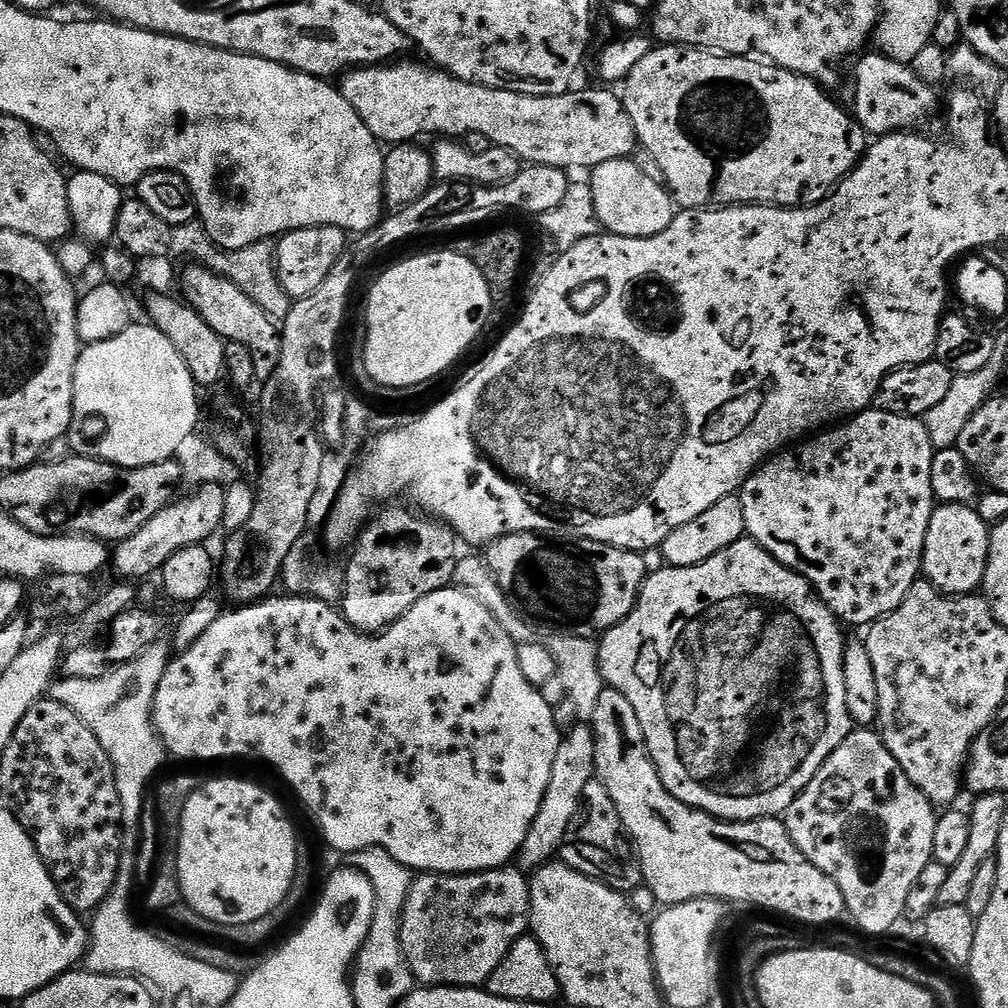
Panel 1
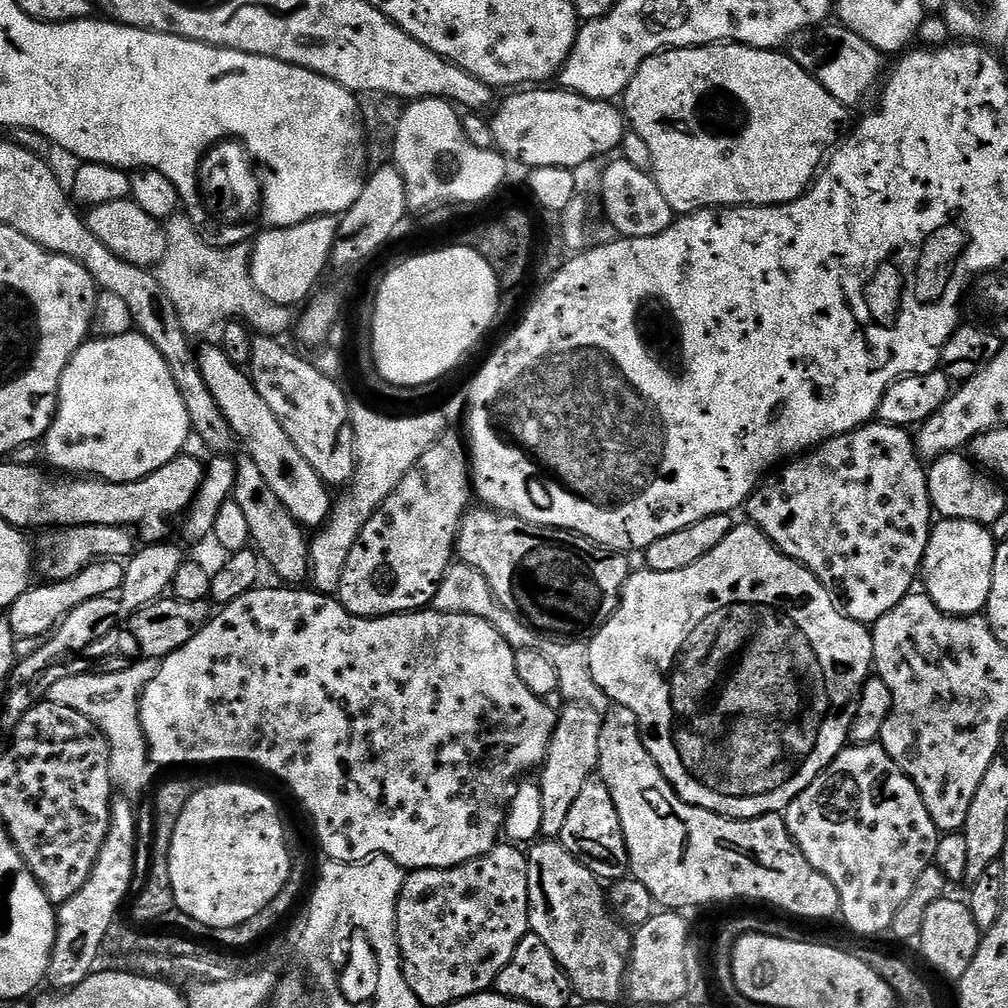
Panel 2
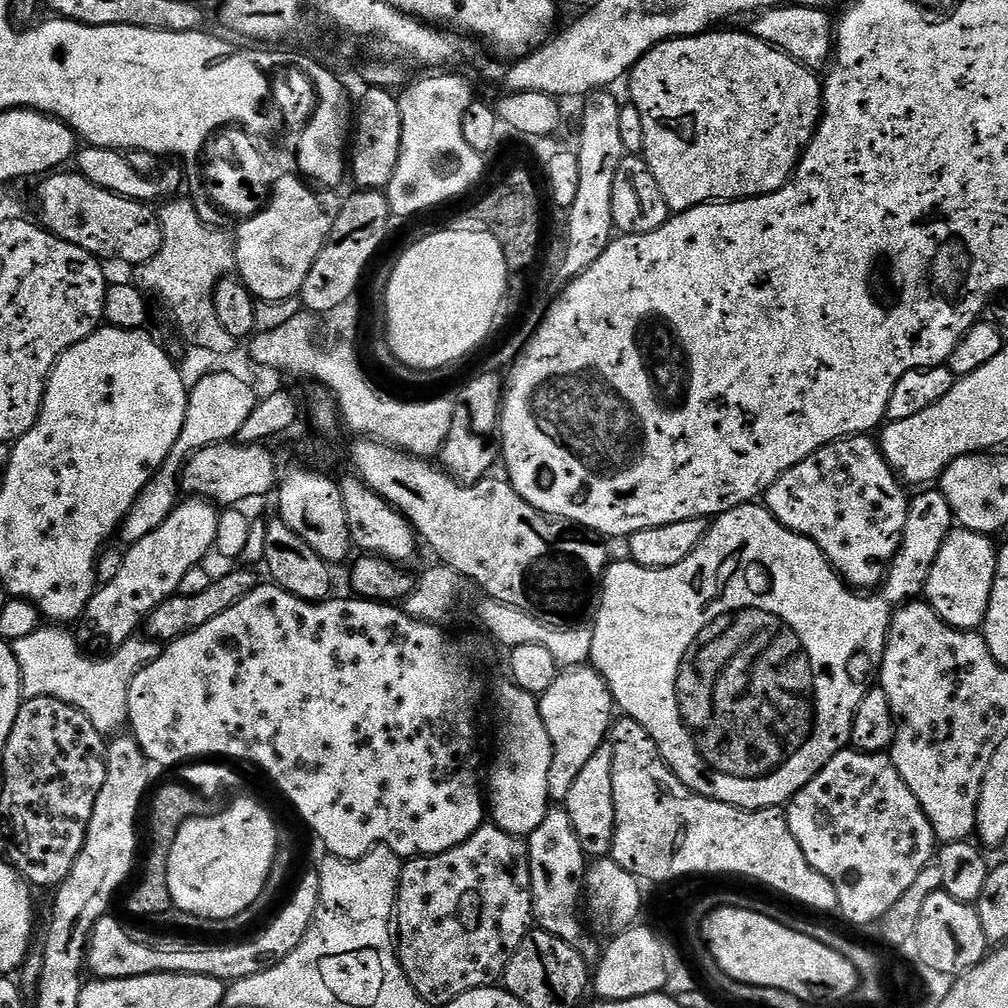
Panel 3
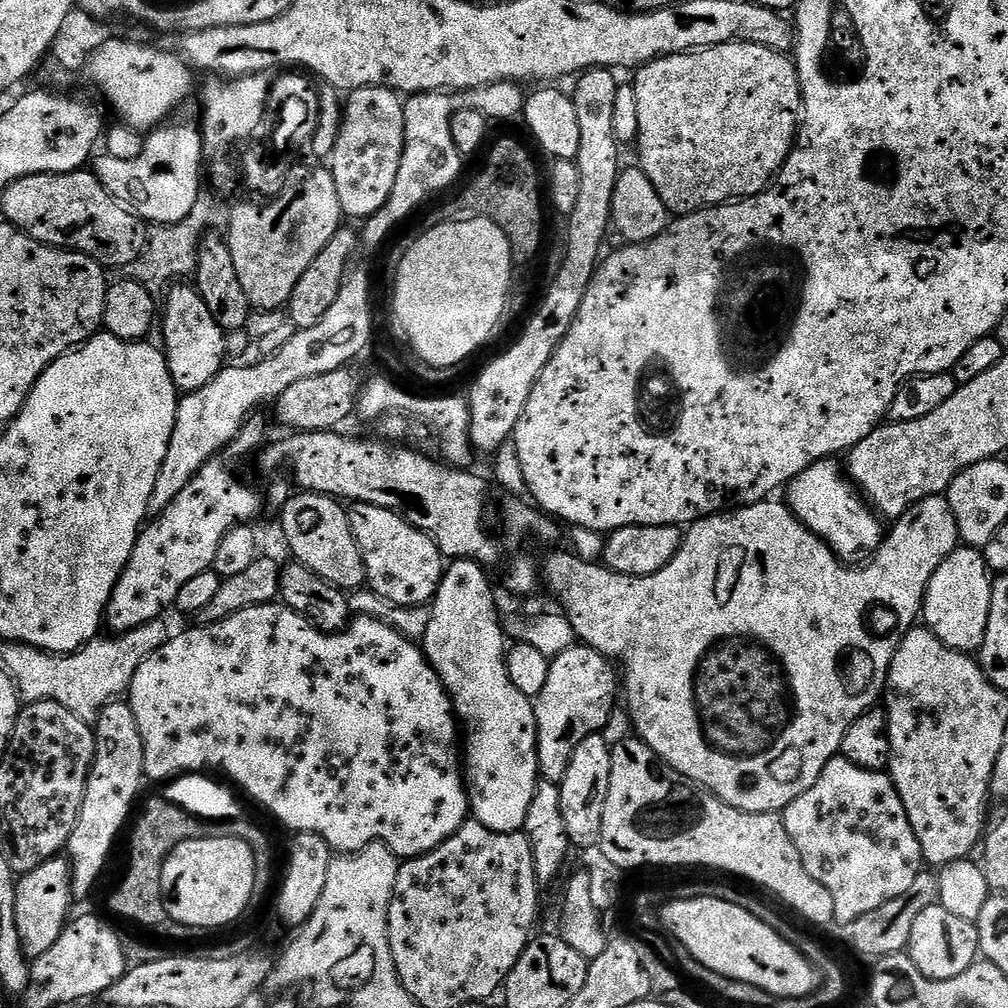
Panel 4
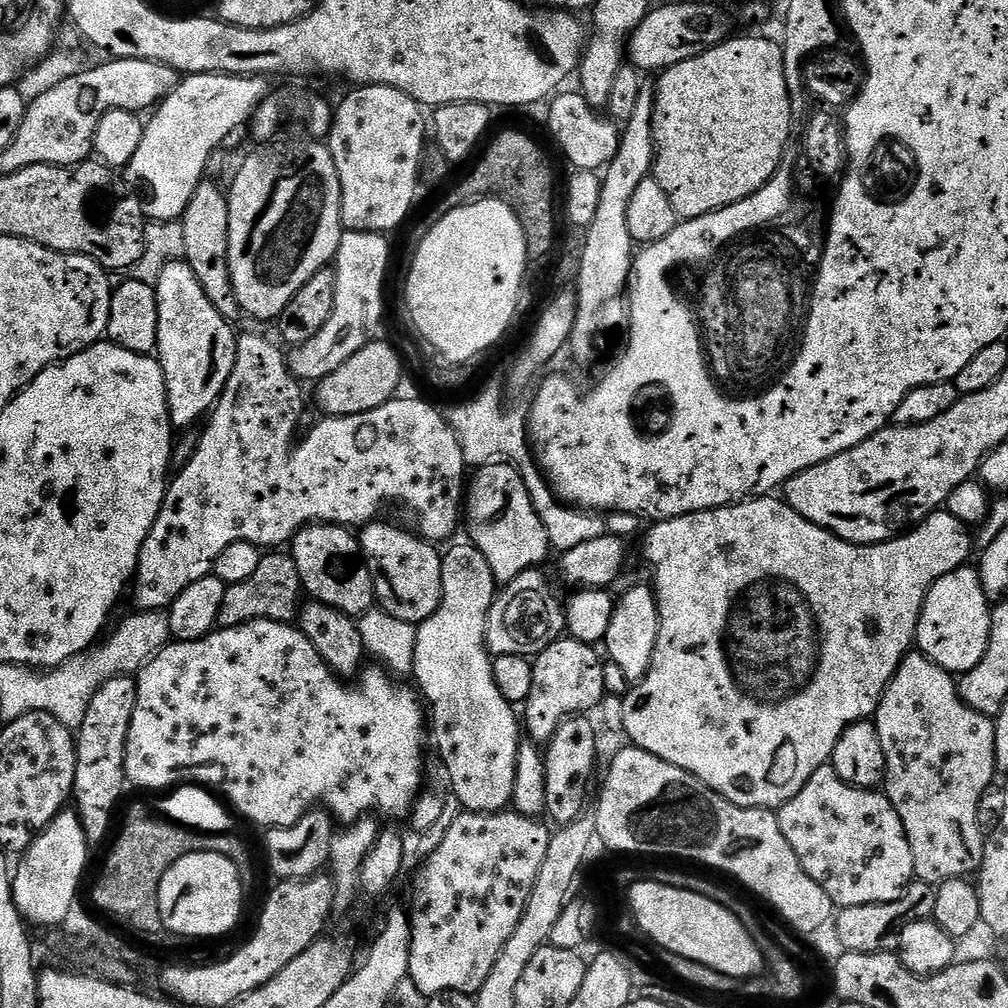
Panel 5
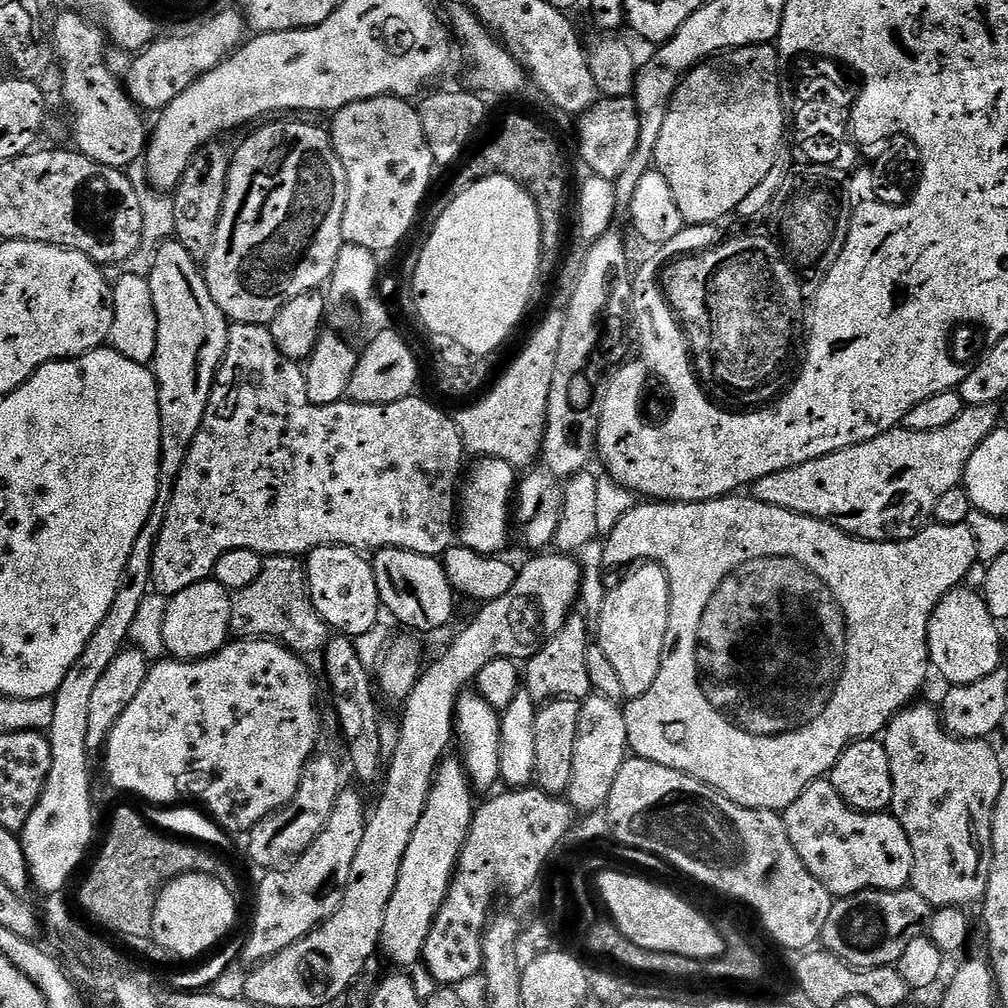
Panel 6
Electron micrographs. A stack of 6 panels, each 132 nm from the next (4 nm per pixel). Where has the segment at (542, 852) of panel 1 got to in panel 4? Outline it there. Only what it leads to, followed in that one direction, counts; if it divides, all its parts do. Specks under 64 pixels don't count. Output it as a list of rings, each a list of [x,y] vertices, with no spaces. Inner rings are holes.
[[[573,646],[551,657],[546,686],[542,686],[542,694],[534,697],[538,766],[543,779],[559,785],[578,742],[607,726],[612,716],[612,695],[618,692],[618,672],[612,668],[613,661],[587,646]]]

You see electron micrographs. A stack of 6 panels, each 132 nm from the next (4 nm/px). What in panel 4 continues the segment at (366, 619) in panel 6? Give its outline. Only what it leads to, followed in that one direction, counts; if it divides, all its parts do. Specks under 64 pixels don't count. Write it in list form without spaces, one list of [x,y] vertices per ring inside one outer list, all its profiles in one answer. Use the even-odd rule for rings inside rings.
[[[297,491],[286,502],[278,523],[295,563],[306,566],[336,588],[355,590],[365,583],[362,554],[350,530],[348,508],[341,501],[321,492]]]

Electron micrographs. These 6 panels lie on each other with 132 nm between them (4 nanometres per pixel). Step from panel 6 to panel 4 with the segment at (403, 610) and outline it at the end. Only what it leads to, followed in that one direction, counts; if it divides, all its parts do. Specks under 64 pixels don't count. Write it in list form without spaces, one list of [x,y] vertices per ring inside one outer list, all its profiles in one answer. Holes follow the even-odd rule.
[[[353,503],[348,508],[348,521],[362,554],[367,587],[398,606],[419,608],[431,605],[446,567],[446,557],[435,542],[397,512],[382,506]]]

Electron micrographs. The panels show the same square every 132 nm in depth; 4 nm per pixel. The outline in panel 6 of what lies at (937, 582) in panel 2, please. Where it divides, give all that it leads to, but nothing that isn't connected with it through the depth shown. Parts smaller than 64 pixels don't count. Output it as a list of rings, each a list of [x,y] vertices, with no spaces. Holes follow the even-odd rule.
[[[967,587],[953,588],[938,602],[928,620],[928,658],[933,669],[937,668],[949,681],[949,685],[978,682],[978,678],[986,678],[986,674],[994,674],[1001,667],[1000,632],[998,622],[990,614],[984,604],[984,597],[979,591],[967,592]]]

